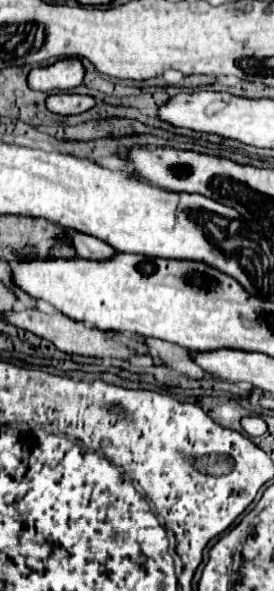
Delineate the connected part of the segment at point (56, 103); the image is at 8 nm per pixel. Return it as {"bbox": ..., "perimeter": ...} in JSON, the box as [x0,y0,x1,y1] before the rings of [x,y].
{"bbox":[45,94,95,116],"perimeter":[[[55,94],[45,100],[47,110],[59,116],[69,114],[81,114],[95,106],[95,100],[91,96],[79,96],[79,94]]]}

